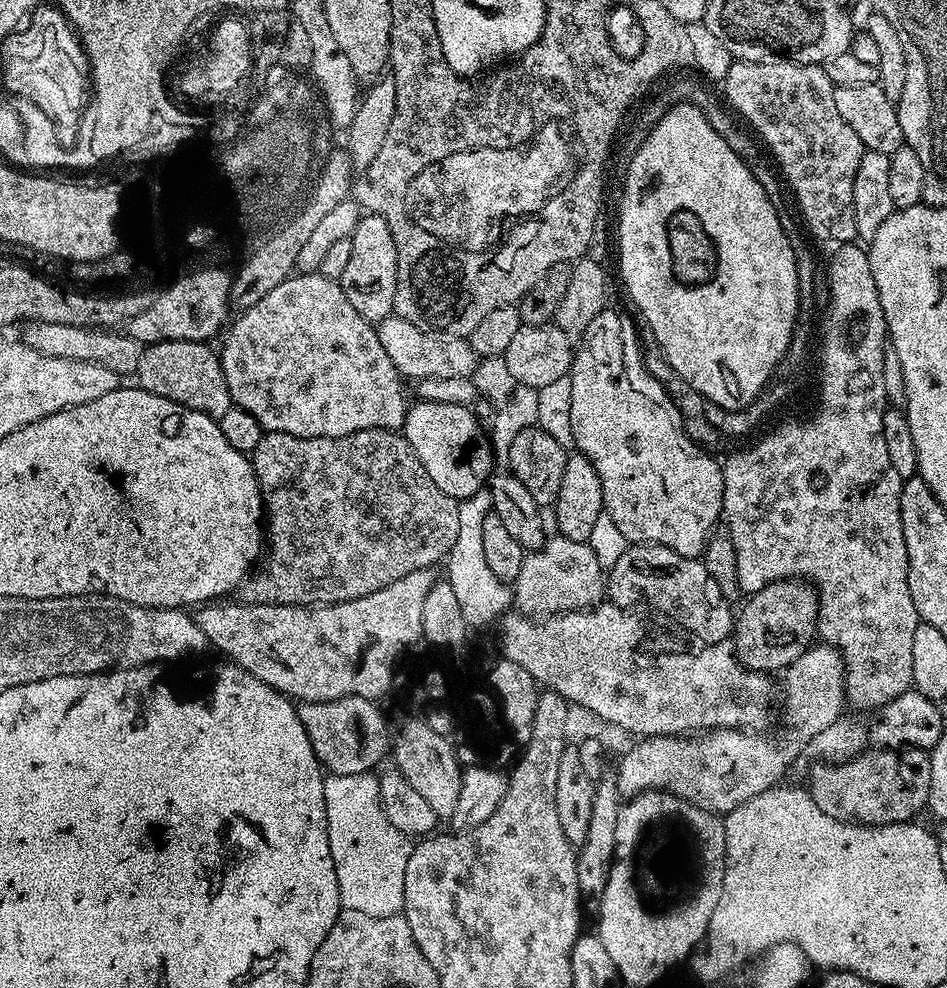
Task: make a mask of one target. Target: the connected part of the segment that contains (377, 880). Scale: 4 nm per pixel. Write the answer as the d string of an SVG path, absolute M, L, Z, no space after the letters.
M372 772L324 777L324 797L326 798L326 822L330 854L334 858L334 870L338 878L338 894L341 909L361 912L367 916L398 916L404 910L404 883L406 882L406 862L412 853L413 841L390 826L390 818L380 805L380 782Z

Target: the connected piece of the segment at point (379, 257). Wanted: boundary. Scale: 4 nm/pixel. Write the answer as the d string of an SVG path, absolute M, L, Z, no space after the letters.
M361 215L358 226L352 231L350 259L339 281L350 306L373 326L393 315L394 290L398 290L398 250L394 246L394 234L390 234L390 226L386 226L386 218Z

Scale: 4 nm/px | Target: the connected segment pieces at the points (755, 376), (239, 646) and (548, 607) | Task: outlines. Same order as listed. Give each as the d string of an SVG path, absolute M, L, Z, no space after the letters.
M685 102L675 104L675 106L669 108L667 114L652 127L640 149L627 161L628 173L624 176L624 197L620 200L620 276L624 279L624 288L628 291L629 298L636 303L636 308L640 311L641 317L639 319L648 324L650 330L654 330L654 338L658 338L658 346L662 350L662 354L666 354L666 362L670 362L670 366L674 366L674 370L678 370L678 374L682 374L682 378L686 378L686 382L690 382L690 386L694 386L694 390L698 390L698 394L702 394L707 403L716 404L728 412L740 412L748 404L754 403L760 392L768 387L774 373L781 367L784 355L791 346L792 331L795 329L796 315L799 312L798 266L795 265L794 250L790 250L790 238L786 238L786 230L782 230L780 215L772 205L772 196L769 189L760 184L757 173L755 171L751 172L744 165L743 158L720 137L719 130L708 121L707 114L702 109L695 108L694 105L695 103Z
M435 567L414 570L366 598L354 598L350 602L338 602L323 606L303 604L224 604L228 602L209 602L197 607L194 619L198 630L206 634L209 645L221 652L221 657L244 668L254 678L266 682L285 696L296 702L313 704L330 702L347 696L357 696L367 700L379 701L394 688L394 677L398 671L396 659L411 644L421 643L424 635L422 626L422 602L430 594L430 586L438 579Z
M559 534L549 535L541 548L525 555L522 570L518 570L518 578L514 582L514 604L524 614L559 614L591 610L601 603L605 596L606 572L600 568L591 546L588 543L570 542L570 538Z

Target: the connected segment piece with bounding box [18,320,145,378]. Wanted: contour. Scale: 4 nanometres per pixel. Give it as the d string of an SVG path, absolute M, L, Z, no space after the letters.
M37 320L23 321L20 330L18 333L20 343L30 346L30 350L38 350L38 354L46 354L50 358L94 362L94 366L106 366L106 370L114 370L114 374L118 374L121 378L131 377L135 373L138 358L145 349L145 345L139 344L134 338L121 333L119 336L119 331L116 330L62 326L58 322Z

